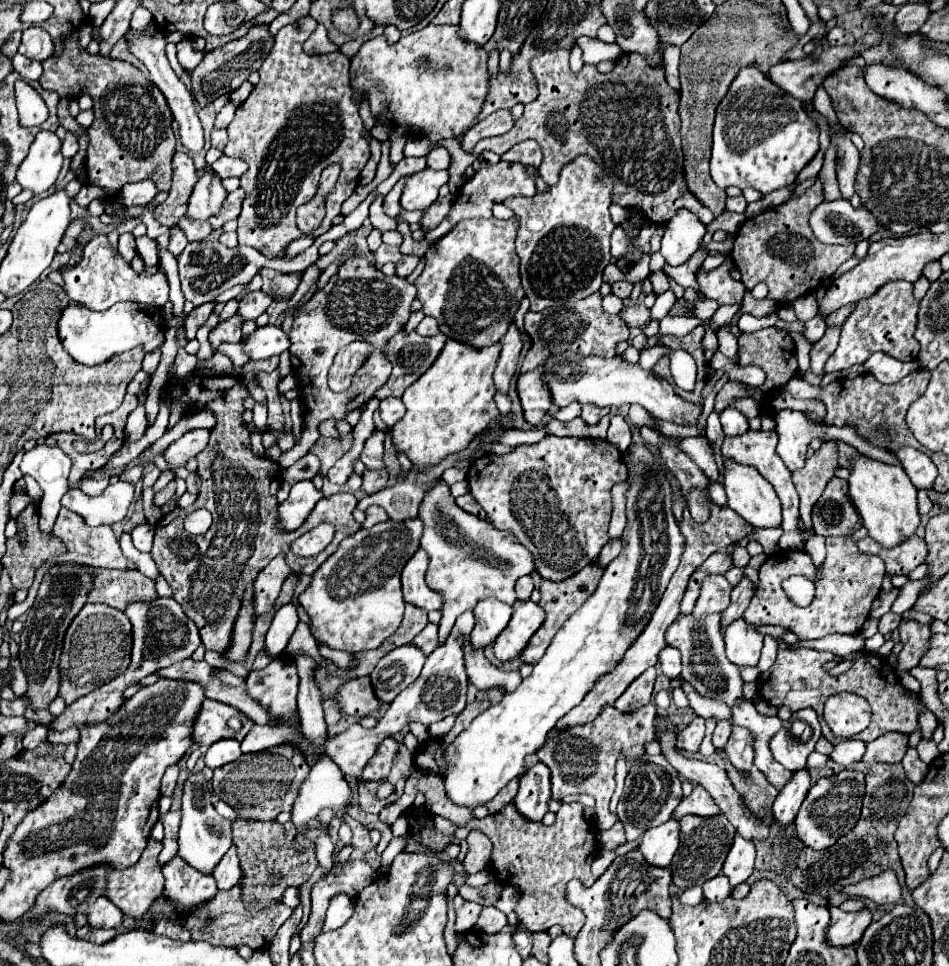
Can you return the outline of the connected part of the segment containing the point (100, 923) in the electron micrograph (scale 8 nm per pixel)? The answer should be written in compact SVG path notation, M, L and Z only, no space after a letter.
M99 897L85 913L89 917L89 925L95 929L121 927L123 923L123 915L115 905L111 905L111 901L107 901L107 897Z

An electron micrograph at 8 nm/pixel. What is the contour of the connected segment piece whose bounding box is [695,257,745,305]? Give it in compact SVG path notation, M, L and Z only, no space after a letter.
M731 257L726 258L722 265L713 271L703 271L701 267L697 269L697 283L699 291L705 297L711 297L719 301L719 305L729 305L729 303L741 303L745 287L741 281L735 281L731 277L733 269L733 260Z

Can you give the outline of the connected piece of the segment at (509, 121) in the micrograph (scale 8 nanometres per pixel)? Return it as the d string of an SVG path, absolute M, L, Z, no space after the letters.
M499 109L495 113L491 113L487 119L479 121L475 127L471 127L465 135L463 135L463 149L471 151L471 147L475 145L475 141L485 139L485 137L493 137L493 135L505 134L513 125L513 117L507 109Z

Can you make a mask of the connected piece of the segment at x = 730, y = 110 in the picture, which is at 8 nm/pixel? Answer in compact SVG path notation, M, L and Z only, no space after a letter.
M755 67L749 69L743 69L735 77L717 109L711 177L721 189L735 185L739 189L753 187L761 193L771 193L789 187L799 171L817 155L819 127L805 115L799 99L781 97L781 91L765 73Z

